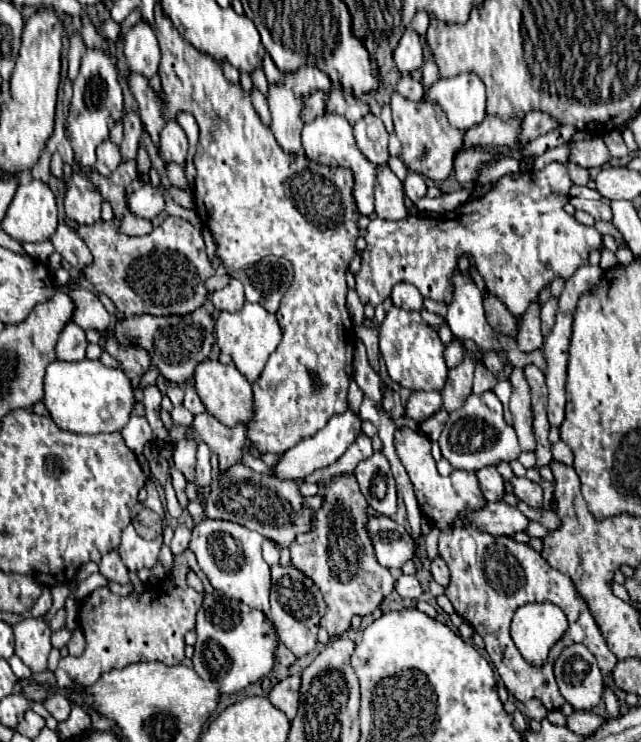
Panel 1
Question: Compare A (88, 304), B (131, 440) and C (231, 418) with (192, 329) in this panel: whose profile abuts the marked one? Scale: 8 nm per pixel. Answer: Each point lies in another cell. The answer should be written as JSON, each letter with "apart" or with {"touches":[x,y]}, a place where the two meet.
{"A":{"touches":[110,322]},"B":"apart","C":{"touches":[197,365]}}

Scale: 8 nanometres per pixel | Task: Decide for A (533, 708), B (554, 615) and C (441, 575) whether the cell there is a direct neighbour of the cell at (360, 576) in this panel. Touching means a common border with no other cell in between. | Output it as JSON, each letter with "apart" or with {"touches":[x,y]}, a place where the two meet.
{"A":"apart","B":"apart","C":"apart"}

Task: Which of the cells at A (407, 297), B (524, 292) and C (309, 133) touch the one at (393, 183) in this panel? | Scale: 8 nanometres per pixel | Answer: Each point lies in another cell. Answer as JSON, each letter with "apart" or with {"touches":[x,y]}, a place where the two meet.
{"A":"apart","B":{"touches":[393,220]},"C":{"touches":[374,188]}}

